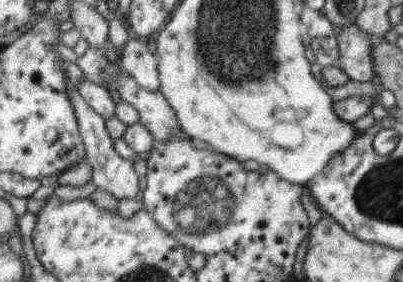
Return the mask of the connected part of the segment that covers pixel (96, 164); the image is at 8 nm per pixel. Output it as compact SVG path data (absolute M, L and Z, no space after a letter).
M68 81L67 94L69 95L70 103L72 104L80 135L86 150L85 160L91 165L93 184L101 190L111 193L117 199L126 197L128 199L136 199L136 195L140 193L140 179L134 170L132 160L122 158L114 150L114 139L108 135L105 126L105 119L86 103L86 100L72 87Z

